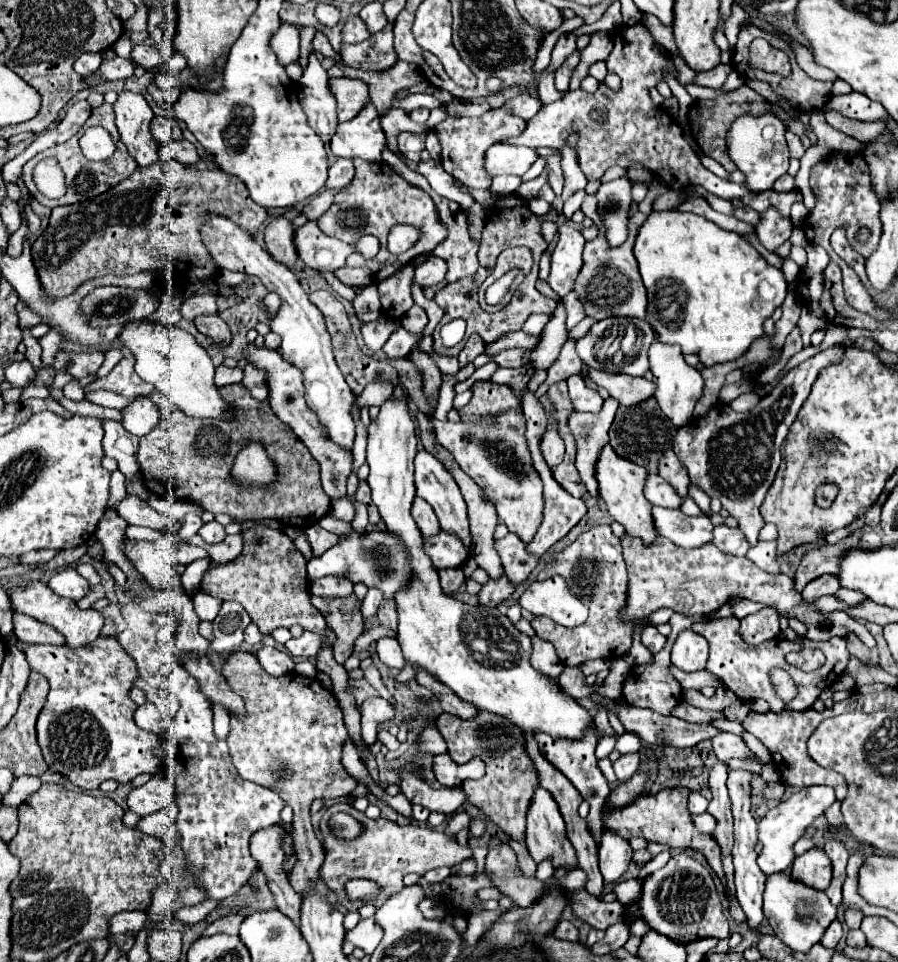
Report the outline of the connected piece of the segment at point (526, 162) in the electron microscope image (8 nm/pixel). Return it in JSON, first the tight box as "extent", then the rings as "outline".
{"extent":[484,145,538,175],"outline":[[[494,145],[486,151],[484,167],[486,175],[524,175],[530,165],[536,161],[538,153],[528,147],[510,147],[510,145]]]}

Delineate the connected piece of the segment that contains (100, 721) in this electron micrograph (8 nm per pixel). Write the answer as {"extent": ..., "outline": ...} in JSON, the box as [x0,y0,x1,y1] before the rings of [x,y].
{"extent":[16,637,162,789],"outline":[[[98,637],[94,643],[70,649],[66,645],[38,645],[16,641],[16,647],[26,655],[30,667],[42,673],[50,681],[50,693],[46,705],[42,707],[36,723],[38,743],[48,767],[56,773],[68,777],[80,789],[98,789],[98,785],[106,779],[114,779],[118,783],[130,783],[140,773],[156,773],[162,763],[162,741],[160,737],[142,731],[134,723],[134,711],[138,705],[128,697],[128,691],[136,679],[134,661],[122,651],[114,637]]]}

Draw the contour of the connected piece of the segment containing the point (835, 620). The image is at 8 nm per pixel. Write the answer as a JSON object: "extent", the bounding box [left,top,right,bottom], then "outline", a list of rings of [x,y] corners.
{"extent":[780,607,876,647],"outline":[[[794,607],[786,613],[780,613],[786,617],[798,617],[808,625],[808,633],[806,637],[812,641],[822,641],[828,637],[844,637],[844,631],[854,631],[868,647],[876,647],[874,637],[868,633],[868,629],[864,629],[862,623],[854,621],[850,615],[842,613],[842,611],[834,611],[830,615],[822,615],[816,609],[808,609],[808,607]]]}

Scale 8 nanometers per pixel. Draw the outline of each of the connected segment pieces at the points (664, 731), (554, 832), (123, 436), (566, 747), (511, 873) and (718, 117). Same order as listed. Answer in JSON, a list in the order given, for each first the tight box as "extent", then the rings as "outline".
[{"extent":[616,699,720,747],"outline":[[[616,699],[616,715],[620,723],[634,731],[642,743],[666,743],[672,747],[692,747],[704,739],[712,739],[720,729],[712,723],[690,723],[678,717],[664,717],[648,709],[630,707],[624,699]]]},{"extent":[526,787,578,867],"outline":[[[536,787],[534,791],[534,799],[530,803],[530,809],[528,809],[528,827],[526,827],[526,847],[532,855],[532,859],[536,863],[540,863],[542,859],[550,857],[554,867],[578,867],[578,859],[576,859],[576,853],[574,853],[574,847],[572,843],[568,841],[566,837],[566,825],[564,825],[564,819],[558,811],[558,803],[554,803],[554,797],[542,789],[542,787]]]},{"extent":[102,419,140,477],"outline":[[[102,419],[104,425],[104,443],[102,449],[108,457],[114,457],[118,461],[118,469],[126,475],[126,477],[136,477],[140,475],[138,463],[136,463],[136,451],[138,451],[138,443],[140,437],[128,433],[120,421],[112,421],[112,419]]]},{"extent":[536,733,610,835],"outline":[[[536,733],[536,739],[538,739],[538,745],[540,745],[540,751],[542,755],[556,767],[560,769],[570,781],[572,785],[580,791],[580,795],[584,797],[584,801],[590,803],[590,813],[586,817],[588,821],[588,829],[594,833],[594,835],[600,835],[602,833],[602,817],[600,817],[600,809],[602,809],[602,803],[606,801],[606,797],[610,795],[610,785],[606,781],[606,777],[602,775],[600,767],[598,767],[598,759],[594,755],[594,749],[596,749],[596,743],[598,739],[592,735],[592,733],[586,733],[582,739],[576,739],[576,741],[568,741],[568,739],[552,739],[550,735],[546,733]]]},{"extent":[486,841,544,907],"outline":[[[502,841],[498,847],[492,847],[488,851],[486,871],[494,877],[496,887],[520,907],[532,905],[544,889],[542,881],[526,879],[518,873],[516,855],[506,841]]]},{"extent":[688,85,786,173],"outline":[[[740,85],[736,91],[732,91],[728,95],[722,95],[718,99],[714,99],[714,101],[694,101],[692,107],[690,107],[690,113],[688,113],[688,121],[690,121],[692,137],[696,139],[698,147],[706,155],[710,155],[718,163],[722,163],[732,173],[732,171],[736,171],[736,167],[734,167],[734,161],[730,159],[730,155],[726,151],[726,133],[728,133],[730,125],[734,123],[734,119],[738,119],[742,115],[754,115],[754,117],[758,117],[758,115],[764,115],[764,113],[780,117],[780,113],[786,113],[786,111],[778,103],[766,101],[762,95],[758,95],[748,85]]]}]

